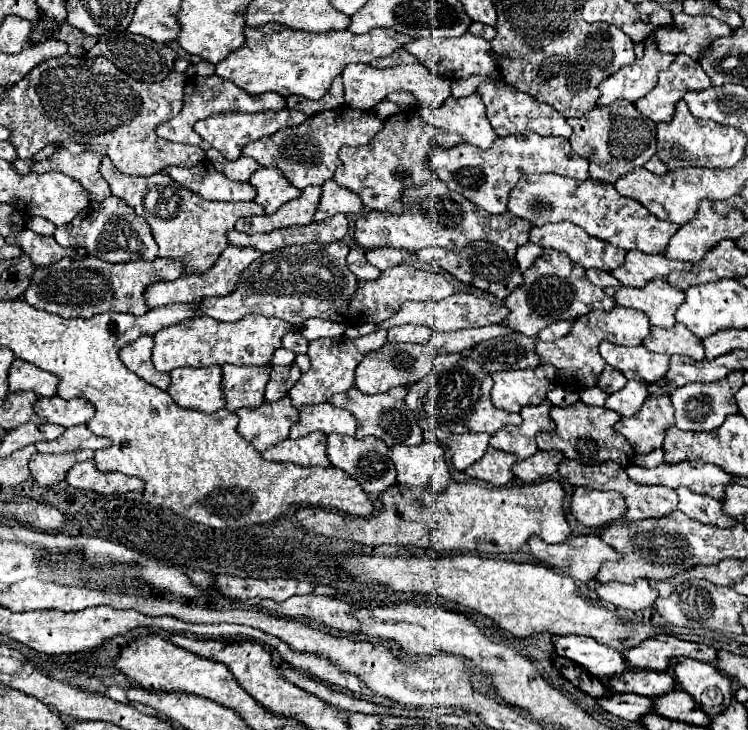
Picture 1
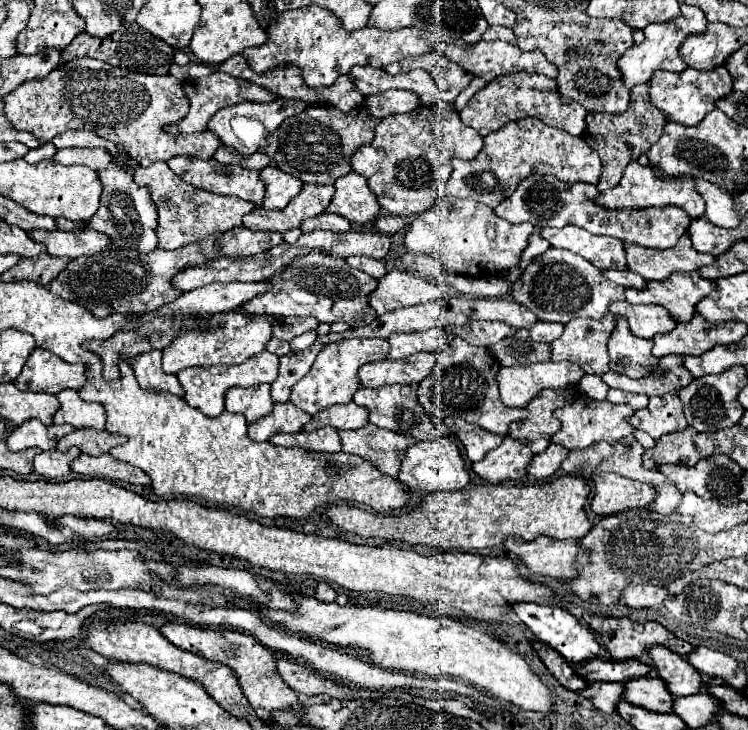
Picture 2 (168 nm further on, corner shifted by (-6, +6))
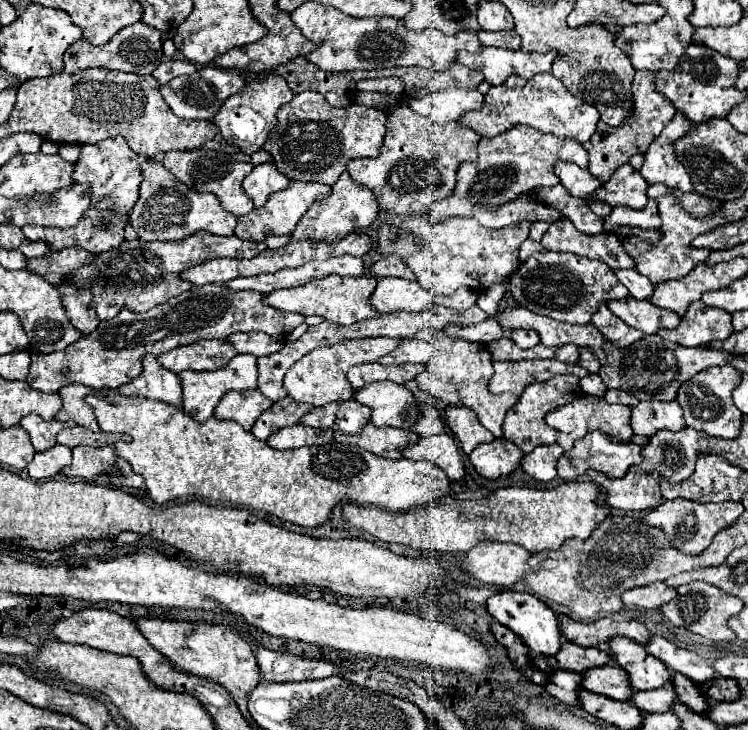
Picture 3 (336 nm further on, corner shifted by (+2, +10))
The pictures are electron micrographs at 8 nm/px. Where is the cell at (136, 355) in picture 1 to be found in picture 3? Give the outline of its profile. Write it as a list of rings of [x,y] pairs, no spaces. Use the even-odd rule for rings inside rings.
[[[152,354],[144,356],[144,370],[138,378],[118,388],[122,396],[142,396],[182,408],[180,376],[162,368]]]

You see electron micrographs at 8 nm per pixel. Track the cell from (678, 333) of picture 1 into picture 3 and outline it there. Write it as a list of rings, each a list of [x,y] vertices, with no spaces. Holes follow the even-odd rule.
[[[698,300],[690,304],[676,328],[660,330],[658,334],[682,346],[706,346],[712,340],[726,340],[732,334],[732,316]]]

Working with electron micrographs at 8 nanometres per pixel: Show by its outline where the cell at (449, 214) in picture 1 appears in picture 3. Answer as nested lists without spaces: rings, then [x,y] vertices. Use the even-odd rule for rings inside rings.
[[[416,214],[416,216],[408,216],[404,226],[408,228],[408,232],[414,232],[418,238],[424,240],[424,248],[406,260],[408,268],[416,274],[416,280],[430,294],[444,294],[446,296],[458,288],[470,288],[470,290],[482,292],[498,282],[506,282],[520,266],[518,248],[528,238],[532,222],[520,222],[518,226],[506,226],[506,228],[484,228],[480,222],[476,222],[472,218],[448,218],[442,224],[430,226],[422,214]]]

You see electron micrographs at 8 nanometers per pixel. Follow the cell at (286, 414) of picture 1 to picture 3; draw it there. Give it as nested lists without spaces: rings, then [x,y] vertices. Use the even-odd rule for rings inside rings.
[[[284,398],[284,400],[278,400],[274,402],[266,412],[262,412],[262,416],[256,420],[254,428],[252,428],[252,434],[258,438],[258,440],[266,440],[268,436],[272,436],[274,432],[286,428],[286,426],[294,426],[300,422],[300,418],[304,414],[308,414],[314,406],[310,404],[300,404],[300,402],[294,402],[290,398]]]

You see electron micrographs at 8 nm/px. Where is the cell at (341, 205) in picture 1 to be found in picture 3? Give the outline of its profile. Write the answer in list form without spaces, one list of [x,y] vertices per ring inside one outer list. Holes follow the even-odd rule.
[[[342,172],[340,180],[332,186],[332,194],[324,200],[314,202],[308,210],[306,216],[298,222],[296,230],[292,232],[290,240],[322,240],[322,242],[336,242],[342,240],[344,236],[352,232],[360,232],[368,228],[378,216],[378,202],[370,188],[356,184],[348,172]]]

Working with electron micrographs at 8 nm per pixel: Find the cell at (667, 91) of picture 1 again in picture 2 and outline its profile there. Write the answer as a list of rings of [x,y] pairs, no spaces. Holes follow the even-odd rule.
[[[718,66],[714,70],[694,70],[686,68],[682,72],[654,72],[650,84],[650,100],[652,104],[662,110],[668,120],[674,120],[684,126],[698,124],[706,112],[714,110],[714,102],[718,98],[724,98],[732,92],[732,78],[724,66]]]

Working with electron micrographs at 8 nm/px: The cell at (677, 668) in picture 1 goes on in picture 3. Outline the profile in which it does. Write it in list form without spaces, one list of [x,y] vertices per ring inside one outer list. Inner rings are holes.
[[[614,636],[608,640],[608,652],[610,658],[626,672],[634,690],[654,690],[670,680],[666,666],[634,640]]]

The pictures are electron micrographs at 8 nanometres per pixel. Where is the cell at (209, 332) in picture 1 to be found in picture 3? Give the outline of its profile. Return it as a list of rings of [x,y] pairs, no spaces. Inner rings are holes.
[[[198,340],[158,356],[158,362],[178,374],[184,370],[218,370],[224,368],[234,356],[236,350],[228,340]]]

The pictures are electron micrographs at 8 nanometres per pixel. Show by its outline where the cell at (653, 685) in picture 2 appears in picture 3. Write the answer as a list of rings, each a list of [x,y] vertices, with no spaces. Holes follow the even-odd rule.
[[[612,664],[582,672],[582,688],[594,694],[608,696],[612,700],[628,700],[632,694],[632,686],[628,682],[626,672]]]

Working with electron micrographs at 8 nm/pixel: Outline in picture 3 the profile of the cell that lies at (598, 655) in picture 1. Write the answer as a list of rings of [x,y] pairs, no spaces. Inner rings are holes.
[[[504,590],[498,592],[494,596],[488,598],[486,602],[486,610],[490,616],[494,616],[500,624],[504,624],[506,628],[510,628],[516,636],[520,636],[520,640],[538,654],[544,656],[554,656],[560,646],[562,646],[562,634],[560,634],[560,626],[558,626],[558,618],[556,614],[536,596],[528,594],[528,592],[514,592],[514,590]]]

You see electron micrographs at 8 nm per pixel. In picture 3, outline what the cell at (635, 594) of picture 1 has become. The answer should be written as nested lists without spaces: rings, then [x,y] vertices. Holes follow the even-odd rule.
[[[654,582],[652,586],[632,588],[622,594],[624,606],[644,608],[644,610],[656,610],[662,604],[668,604],[676,596],[674,588],[668,588],[664,582]]]

